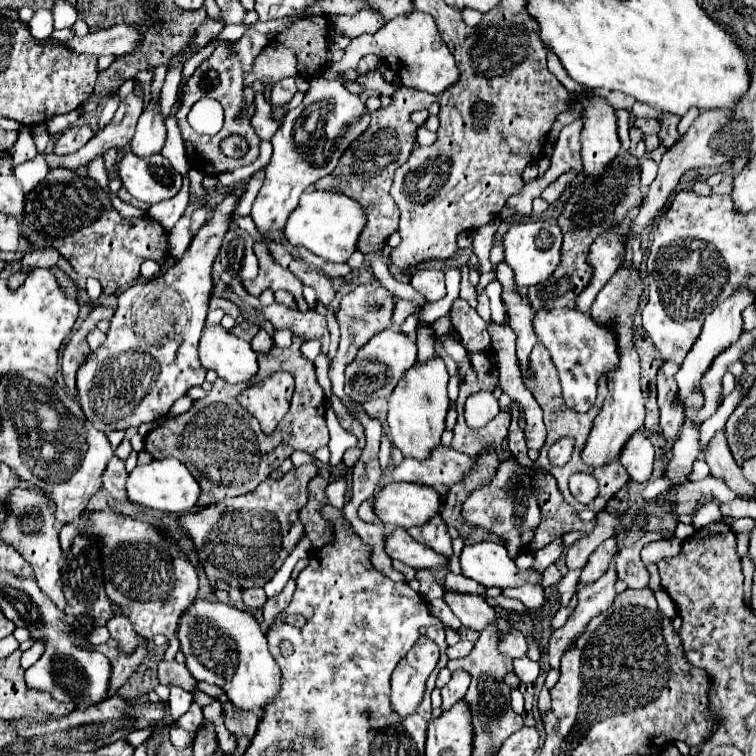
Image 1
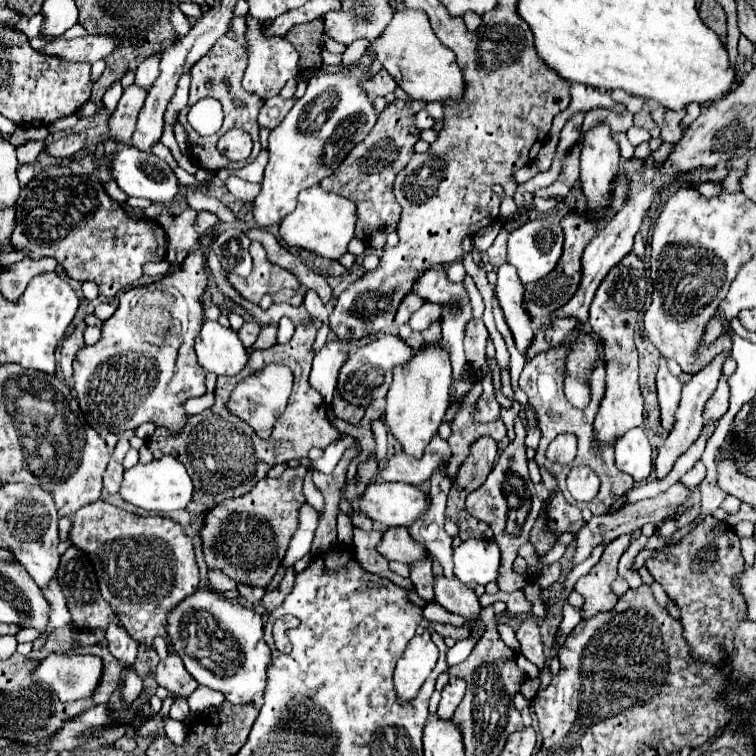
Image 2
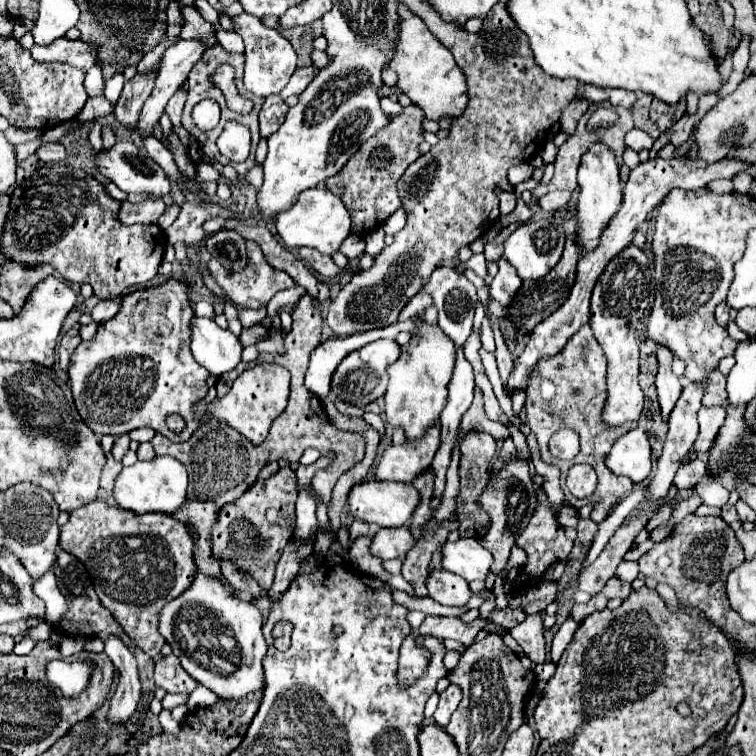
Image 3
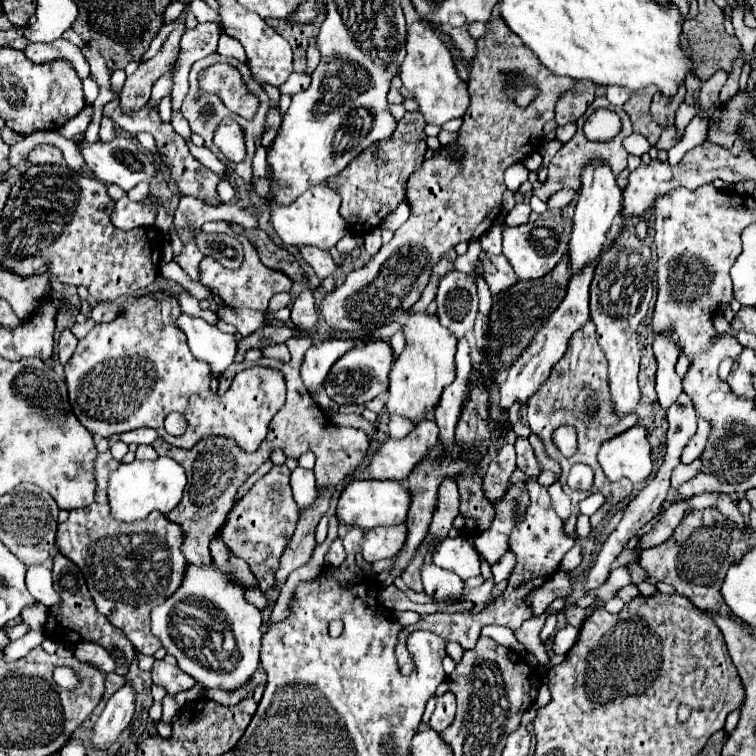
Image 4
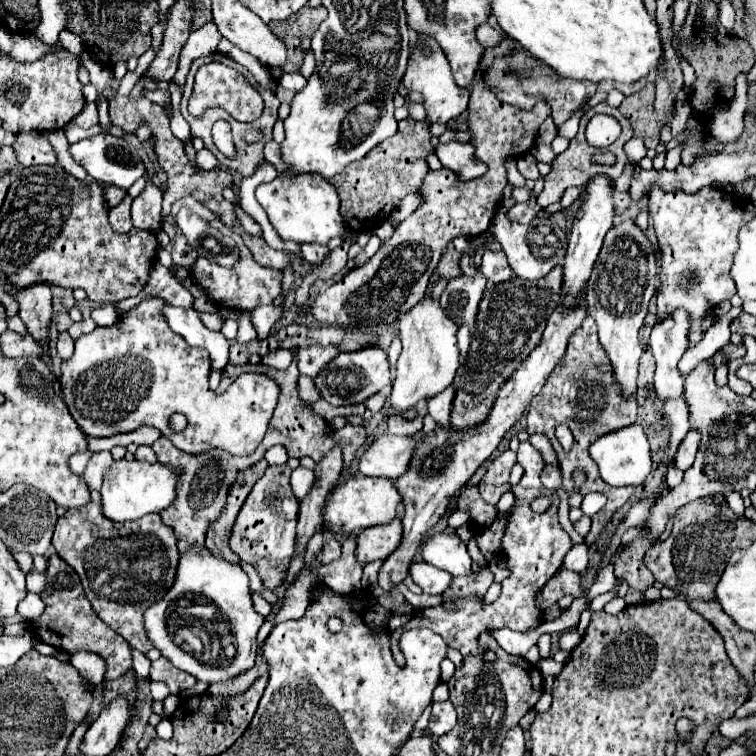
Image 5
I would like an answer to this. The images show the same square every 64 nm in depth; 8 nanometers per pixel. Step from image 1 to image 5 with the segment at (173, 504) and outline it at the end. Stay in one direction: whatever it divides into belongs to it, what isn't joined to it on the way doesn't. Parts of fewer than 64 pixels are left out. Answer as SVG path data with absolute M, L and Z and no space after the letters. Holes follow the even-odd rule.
M118 460L112 464L112 468L104 476L102 484L102 508L104 516L116 522L128 522L138 520L150 512L162 512L176 500L176 488L178 488L180 470L172 468L168 464L160 462L140 462L140 460Z

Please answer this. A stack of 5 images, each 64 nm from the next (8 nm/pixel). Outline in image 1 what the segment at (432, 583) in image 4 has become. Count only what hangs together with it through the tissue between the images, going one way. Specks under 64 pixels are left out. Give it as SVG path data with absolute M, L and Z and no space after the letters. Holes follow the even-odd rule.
M446 592L444 600L452 608L452 612L462 620L462 626L478 632L482 632L488 624L494 624L498 628L498 614L482 596Z

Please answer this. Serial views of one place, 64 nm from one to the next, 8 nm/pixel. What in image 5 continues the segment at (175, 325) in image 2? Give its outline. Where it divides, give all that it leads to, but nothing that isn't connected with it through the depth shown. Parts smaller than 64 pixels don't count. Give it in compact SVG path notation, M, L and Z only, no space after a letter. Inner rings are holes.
M146 298L132 310L118 316L112 326L96 326L90 334L84 334L76 340L74 356L62 362L62 388L64 402L68 404L72 418L88 436L114 436L122 432L134 432L140 426L154 426L166 436L176 448L196 454L212 448L224 448L234 456L252 454L262 442L268 422L274 414L274 408L280 398L280 386L274 378L260 372L240 375L227 389L218 395L210 390L208 376L211 371L211 360L208 352L201 348L190 348L186 340L172 332L166 326L162 316L162 298ZM180 412L188 418L184 432L172 432L168 428L170 414Z

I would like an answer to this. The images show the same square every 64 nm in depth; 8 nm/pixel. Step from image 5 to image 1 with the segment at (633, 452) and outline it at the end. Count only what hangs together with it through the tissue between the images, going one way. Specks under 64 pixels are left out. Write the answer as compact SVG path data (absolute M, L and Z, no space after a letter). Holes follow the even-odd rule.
M632 434L632 440L624 446L620 464L626 468L632 480L646 482L654 470L654 446L644 434Z

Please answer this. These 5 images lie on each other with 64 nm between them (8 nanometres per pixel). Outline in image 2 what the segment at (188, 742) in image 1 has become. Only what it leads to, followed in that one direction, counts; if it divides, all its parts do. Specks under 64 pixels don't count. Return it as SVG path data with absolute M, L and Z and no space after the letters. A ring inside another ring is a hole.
M166 718L166 726L164 726L164 732L166 736L176 744L176 746L182 746L186 742L186 736L188 736L188 730L184 728L182 722L176 722L172 718Z

